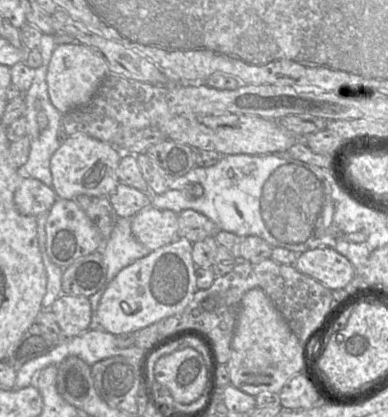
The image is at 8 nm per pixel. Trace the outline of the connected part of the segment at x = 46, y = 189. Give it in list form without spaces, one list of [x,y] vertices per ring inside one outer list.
[[[19,173],[14,203],[21,214],[37,217],[49,211],[57,199],[53,188],[38,179]]]

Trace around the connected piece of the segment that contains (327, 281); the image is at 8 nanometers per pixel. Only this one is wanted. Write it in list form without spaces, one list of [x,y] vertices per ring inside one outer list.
[[[317,247],[299,254],[293,266],[331,291],[349,286],[355,269],[349,260],[330,247]]]

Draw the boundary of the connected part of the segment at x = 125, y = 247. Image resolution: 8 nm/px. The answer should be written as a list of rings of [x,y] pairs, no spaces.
[[[119,217],[110,237],[101,248],[106,265],[106,279],[103,286],[89,297],[91,304],[90,330],[98,328],[97,309],[100,299],[110,282],[123,268],[145,257],[150,250],[135,239],[131,231],[131,218]]]

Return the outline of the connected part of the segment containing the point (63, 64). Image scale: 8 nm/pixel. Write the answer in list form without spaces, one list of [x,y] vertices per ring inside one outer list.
[[[82,43],[57,45],[48,65],[48,95],[53,106],[67,114],[75,108],[87,104],[95,95],[108,74],[108,67],[100,55]]]

